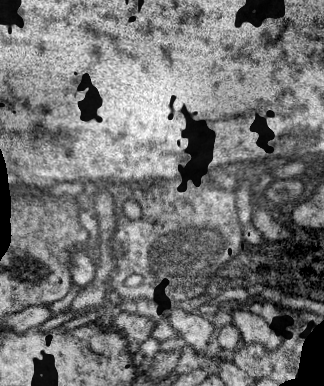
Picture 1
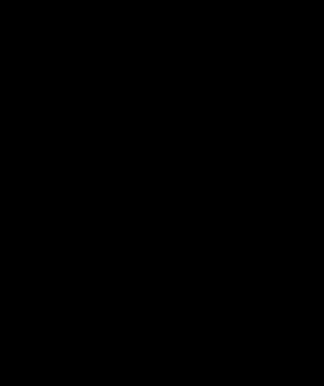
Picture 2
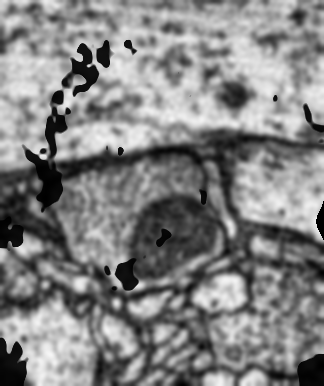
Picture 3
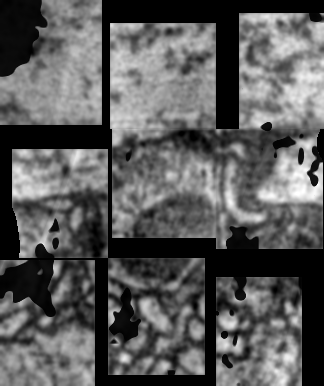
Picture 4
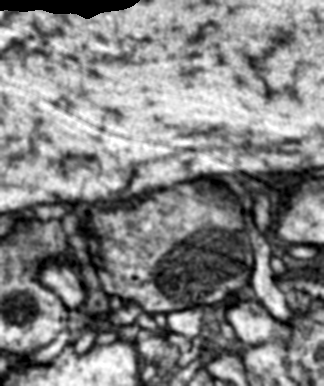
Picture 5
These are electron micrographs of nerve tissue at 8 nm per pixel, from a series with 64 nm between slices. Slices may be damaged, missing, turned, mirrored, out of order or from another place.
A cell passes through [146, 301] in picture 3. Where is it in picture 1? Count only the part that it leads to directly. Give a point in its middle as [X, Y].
[195, 329]

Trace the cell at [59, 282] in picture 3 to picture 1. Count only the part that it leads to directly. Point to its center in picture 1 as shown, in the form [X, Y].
[151, 309]

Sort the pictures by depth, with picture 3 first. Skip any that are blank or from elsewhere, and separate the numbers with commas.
3, 5, 4, 1

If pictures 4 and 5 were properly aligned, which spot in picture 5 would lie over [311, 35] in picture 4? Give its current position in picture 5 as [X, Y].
[304, 50]

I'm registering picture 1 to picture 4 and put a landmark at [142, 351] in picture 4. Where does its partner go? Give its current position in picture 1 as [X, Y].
[170, 360]

